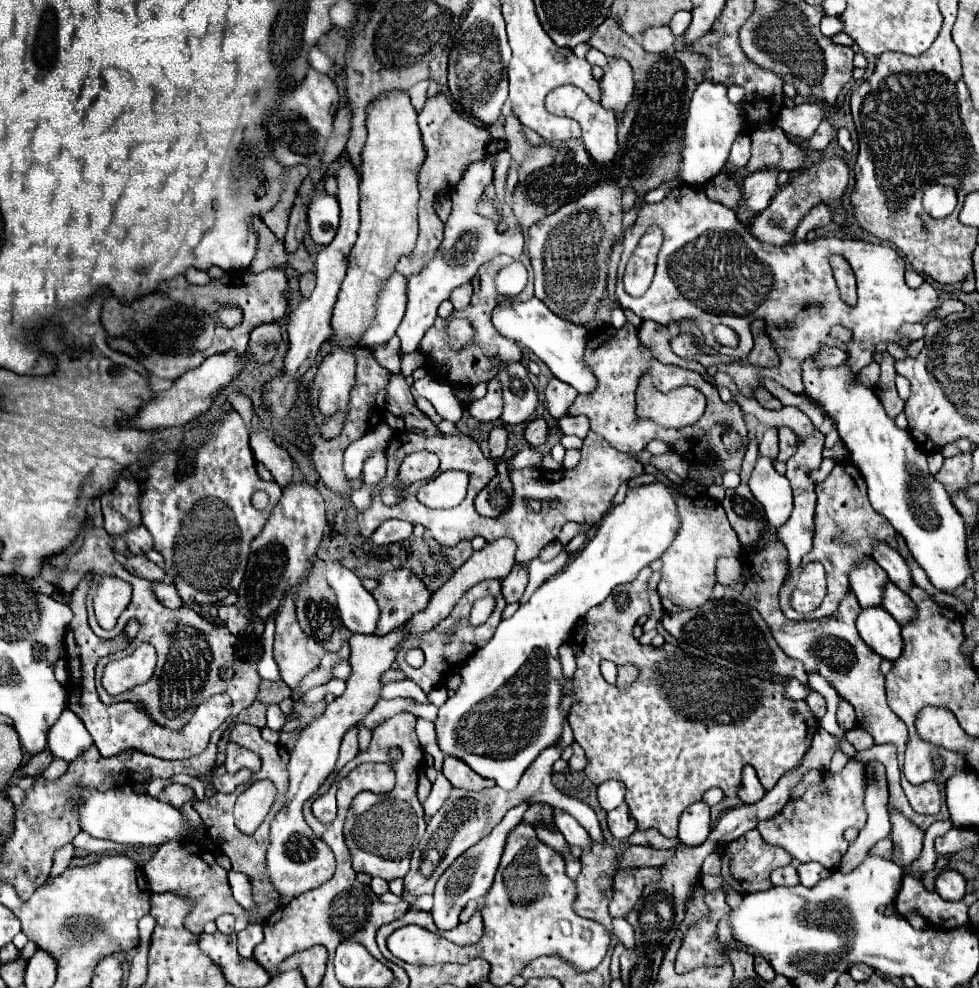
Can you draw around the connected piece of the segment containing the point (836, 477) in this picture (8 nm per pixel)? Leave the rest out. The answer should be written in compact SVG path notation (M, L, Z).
M837 464L827 480L815 486L817 490L817 508L815 508L815 536L813 536L813 550L803 558L803 564L809 562L821 562L827 572L827 596L823 604L813 610L811 614L803 618L823 618L837 610L837 604L849 590L849 572L851 566L859 564L865 556L871 556L871 542L883 540L897 546L895 540L895 528L883 518L881 514L875 514L867 500L867 484L859 470L853 464Z

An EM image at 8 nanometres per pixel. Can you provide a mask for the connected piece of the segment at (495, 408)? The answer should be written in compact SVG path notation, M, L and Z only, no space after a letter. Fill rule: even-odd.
M491 380L487 384L487 394L481 400L475 400L467 406L467 412L479 420L479 422L491 422L501 416L503 410L503 398L501 398L501 388L497 380Z

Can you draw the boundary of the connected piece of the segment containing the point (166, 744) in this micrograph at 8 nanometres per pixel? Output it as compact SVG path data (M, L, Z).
M91 574L81 580L81 584L73 592L71 604L69 604L74 616L69 628L67 628L67 634L65 634L65 650L67 650L65 658L67 658L67 666L69 666L69 680L67 680L69 702L67 702L67 708L73 710L83 720L83 724L89 730L91 738L95 740L95 746L99 748L101 756L115 756L115 754L119 754L123 750L131 750L131 748L167 760L186 759L195 756L195 754L201 754L205 750L205 746L209 744L211 732L217 730L229 718L231 700L227 694L217 694L217 696L205 700L195 710L193 718L187 722L187 726L183 730L167 730L167 728L155 724L147 716L145 710L141 710L139 706L135 706L131 702L103 704L99 700L95 684L93 684L95 666L102 657L123 650L127 646L127 638L125 638L125 634L119 634L115 639L103 640L91 630L85 608L89 584L91 584Z

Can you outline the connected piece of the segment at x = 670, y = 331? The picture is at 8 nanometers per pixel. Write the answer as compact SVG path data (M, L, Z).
M645 320L641 330L639 330L639 340L645 348L651 350L651 354L665 362L665 364L677 364L681 368L689 368L689 370L695 370L699 374L705 374L705 368L697 362L689 362L685 358L679 358L677 354L673 354L671 350L671 338L679 336L679 334L685 334L687 330L697 330L695 322L687 320L687 322L681 322L681 324L669 324L669 326L659 326L657 322L651 322L651 320Z

